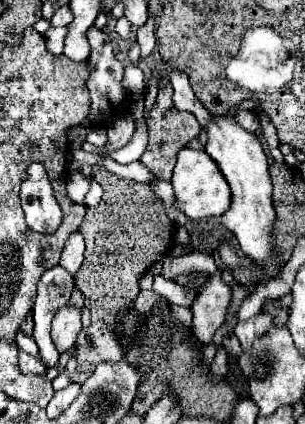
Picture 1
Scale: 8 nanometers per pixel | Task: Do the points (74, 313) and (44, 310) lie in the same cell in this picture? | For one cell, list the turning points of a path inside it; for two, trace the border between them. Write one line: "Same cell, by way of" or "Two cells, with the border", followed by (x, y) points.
Two cells, with the border (61, 353), (58, 352), (56, 345), (52, 342), (51, 325), (54, 314), (64, 304), (68, 303)

